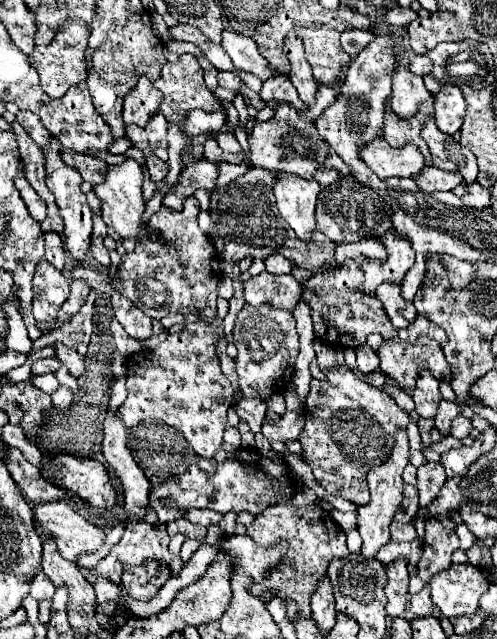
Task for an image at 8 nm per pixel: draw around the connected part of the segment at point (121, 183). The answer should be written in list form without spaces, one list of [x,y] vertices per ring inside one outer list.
[[[129,158],[119,166],[109,166],[105,182],[97,184],[93,190],[99,196],[99,200],[103,202],[103,206],[101,206],[103,222],[109,228],[113,228],[123,240],[135,238],[139,244],[145,244],[149,240],[149,224],[143,220],[145,200],[141,194],[141,182],[143,182],[141,166],[133,158]]]

